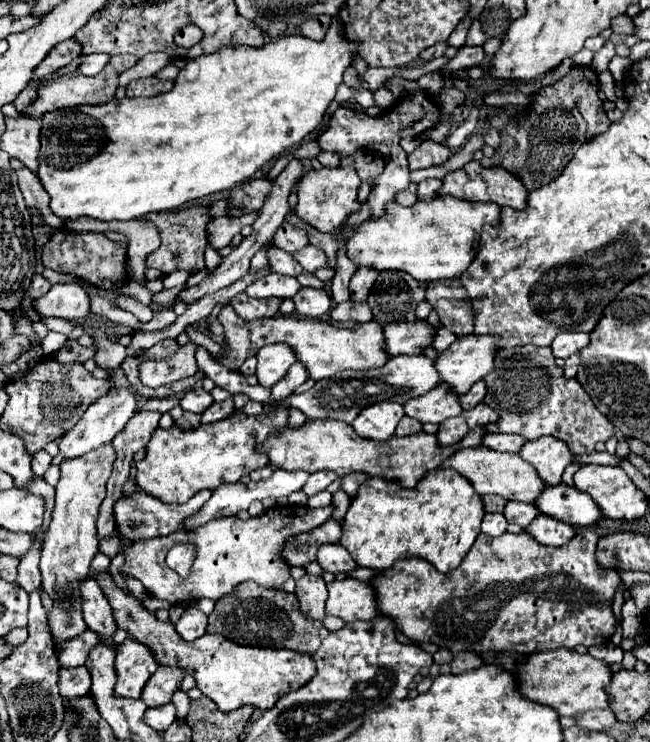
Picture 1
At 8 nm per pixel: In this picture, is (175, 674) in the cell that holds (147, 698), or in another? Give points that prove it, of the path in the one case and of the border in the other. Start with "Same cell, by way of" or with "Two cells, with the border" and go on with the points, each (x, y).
Same cell, by way of (150, 684)

